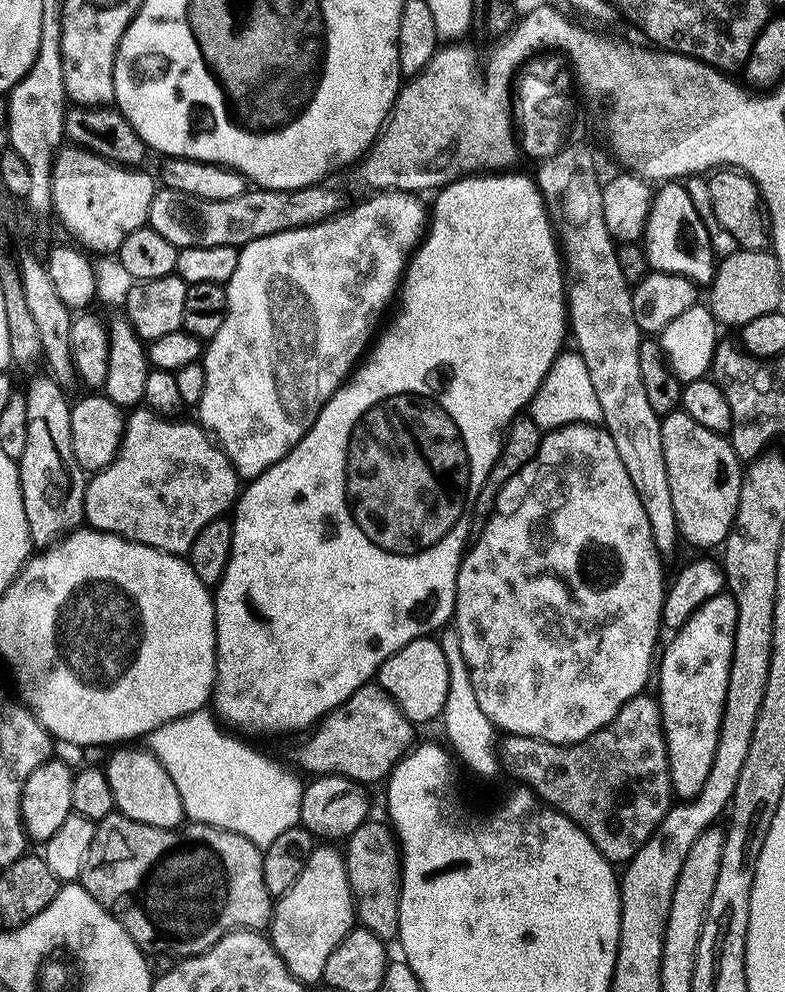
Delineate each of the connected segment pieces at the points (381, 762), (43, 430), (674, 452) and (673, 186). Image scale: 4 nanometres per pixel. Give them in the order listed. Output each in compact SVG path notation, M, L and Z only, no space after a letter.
M373 682L355 692L303 737L304 745L296 752L299 771L309 772L312 778L341 776L365 786L383 785L417 743L416 732L417 725L402 714L394 698Z
M45 378L36 380L26 388L28 398L28 431L26 454L18 461L20 485L22 486L27 524L30 526L33 547L43 550L57 543L61 537L69 535L83 527L85 523L85 500L88 489L88 474L74 454L74 434L70 426L72 404L67 400L65 389L55 380Z
M684 411L672 412L663 417L662 446L665 447L666 467L670 474L670 498L674 502L674 514L678 518L683 543L693 544L696 548L719 549L732 533L734 522L738 518L738 502L742 498L745 465L734 454L732 441L728 436L714 434L690 418Z
M668 182L655 193L655 200L645 228L642 247L648 255L648 266L652 272L665 272L691 280L697 286L708 286L716 277L718 257L712 248L710 234L690 202L687 187L680 182Z

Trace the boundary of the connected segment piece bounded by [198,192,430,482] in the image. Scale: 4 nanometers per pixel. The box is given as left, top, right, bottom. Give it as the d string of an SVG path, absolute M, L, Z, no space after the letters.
M382 192L368 198L365 204L356 209L345 210L333 220L319 224L313 228L303 228L293 232L274 234L270 238L262 238L258 242L250 242L240 249L238 270L234 270L234 278L226 286L228 289L228 313L222 330L207 345L202 356L202 363L206 370L206 394L198 405L199 423L214 437L217 444L223 448L230 462L236 468L241 481L251 482L262 474L269 472L278 462L282 462L306 438L306 434L314 426L320 412L334 398L349 376L356 371L358 365L365 359L366 353L373 347L378 336L378 329L385 323L389 315L388 307L397 303L402 291L404 277L408 270L408 261L416 255L420 241L426 235L430 223L430 212L419 195L411 192Z

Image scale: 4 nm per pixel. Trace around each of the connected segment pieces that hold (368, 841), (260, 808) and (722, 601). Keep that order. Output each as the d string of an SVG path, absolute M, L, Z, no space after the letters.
M369 819L353 836L348 837L343 849L344 865L350 878L350 890L356 903L359 927L378 934L385 942L392 942L400 934L400 907L404 885L404 865L400 855L400 842L387 823Z
M209 709L196 711L186 718L162 725L148 737L148 748L165 766L182 795L185 817L193 823L214 826L250 839L261 850L274 844L279 835L297 827L301 820L305 783L278 763L228 733Z
M725 594L718 598L710 598L710 602L706 602L706 606L702 606L702 610L698 610L698 614L694 614L694 618L686 622L682 631L671 637L672 641L669 642L665 652L663 649L662 659L658 664L658 680L660 676L658 699L668 743L672 790L684 802L695 800L698 794L702 794L702 786L706 786L706 780L710 778L710 770L714 766L714 754L718 754L718 738L726 710L726 694L730 686L737 626L738 606L733 596Z

